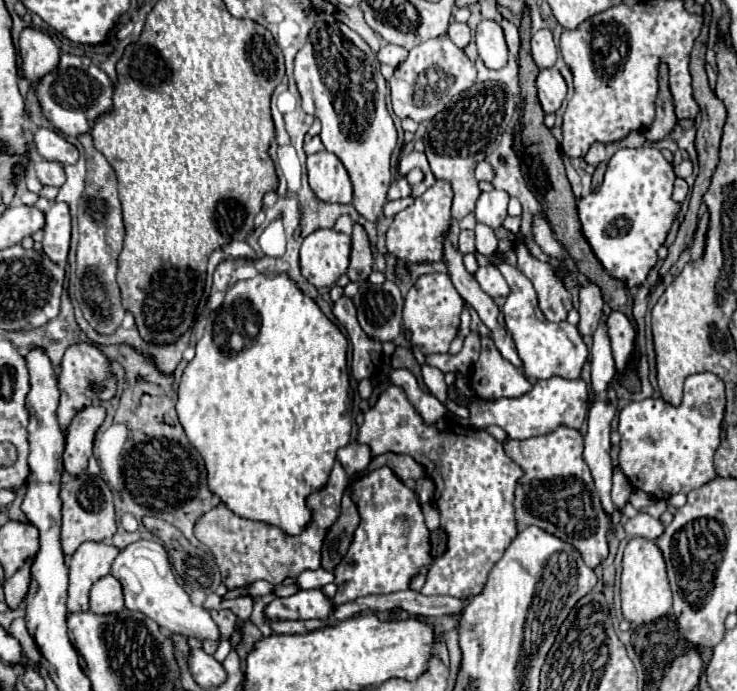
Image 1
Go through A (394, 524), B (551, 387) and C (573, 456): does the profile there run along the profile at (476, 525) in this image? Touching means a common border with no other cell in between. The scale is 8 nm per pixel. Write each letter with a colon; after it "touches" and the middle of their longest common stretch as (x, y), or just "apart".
A: touches (430, 565)
B: touches (469, 425)
C: touches (517, 482)

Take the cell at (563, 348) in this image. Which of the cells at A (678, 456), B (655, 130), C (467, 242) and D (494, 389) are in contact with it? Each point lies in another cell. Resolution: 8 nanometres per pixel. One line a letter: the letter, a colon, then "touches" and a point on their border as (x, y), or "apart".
A: apart
B: apart
C: touches (474, 241)
D: touches (527, 376)

